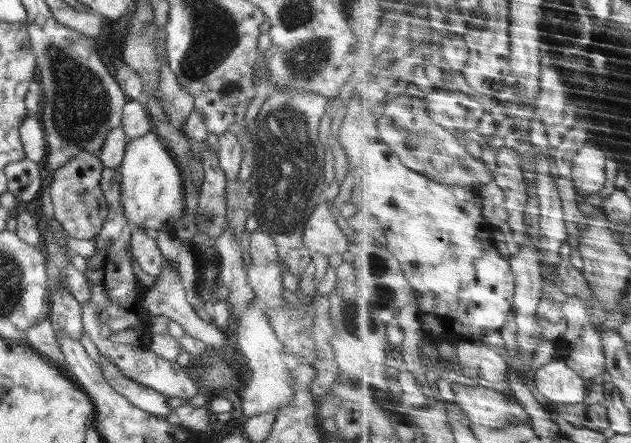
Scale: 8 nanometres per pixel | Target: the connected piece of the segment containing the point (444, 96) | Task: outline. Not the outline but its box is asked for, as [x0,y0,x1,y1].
[431,91,487,137]

